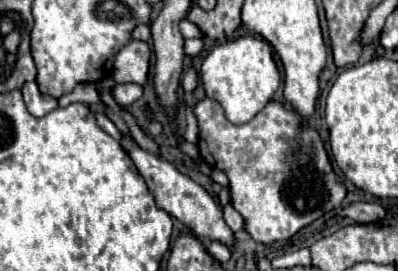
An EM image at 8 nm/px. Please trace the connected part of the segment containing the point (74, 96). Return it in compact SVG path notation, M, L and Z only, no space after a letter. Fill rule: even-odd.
M82 83L72 93L60 97L58 104L60 107L66 107L70 103L74 103L74 101L80 101L80 103L86 103L90 107L96 107L100 103L100 97L98 97L98 93L96 93L96 89L94 89L92 83Z

